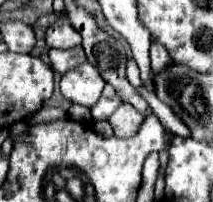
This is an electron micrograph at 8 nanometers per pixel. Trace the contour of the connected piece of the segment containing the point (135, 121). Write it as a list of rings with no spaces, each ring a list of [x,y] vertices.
[[[121,104],[121,106],[109,116],[109,122],[111,122],[117,138],[135,136],[143,120],[145,120],[143,114],[139,114],[131,104]]]

